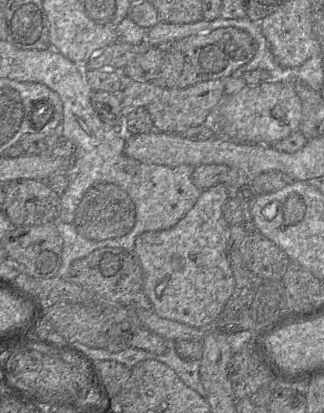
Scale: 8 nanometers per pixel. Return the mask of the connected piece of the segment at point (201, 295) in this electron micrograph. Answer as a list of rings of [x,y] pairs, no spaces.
[[[226,185],[202,190],[193,208],[172,228],[137,236],[134,252],[143,272],[143,291],[160,317],[211,329],[235,289],[228,254],[229,228],[223,206],[232,195]]]

